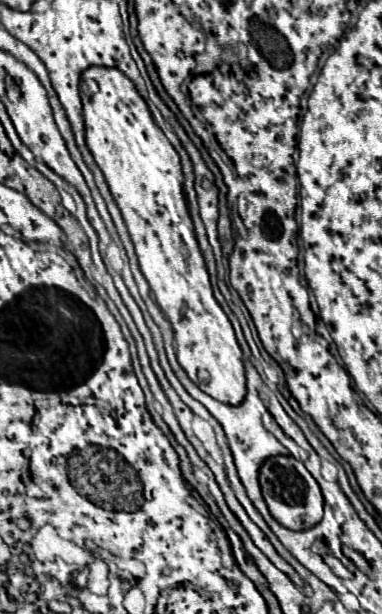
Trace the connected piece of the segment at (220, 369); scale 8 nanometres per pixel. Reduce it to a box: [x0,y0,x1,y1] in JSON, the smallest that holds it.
[80,67,246,403]

